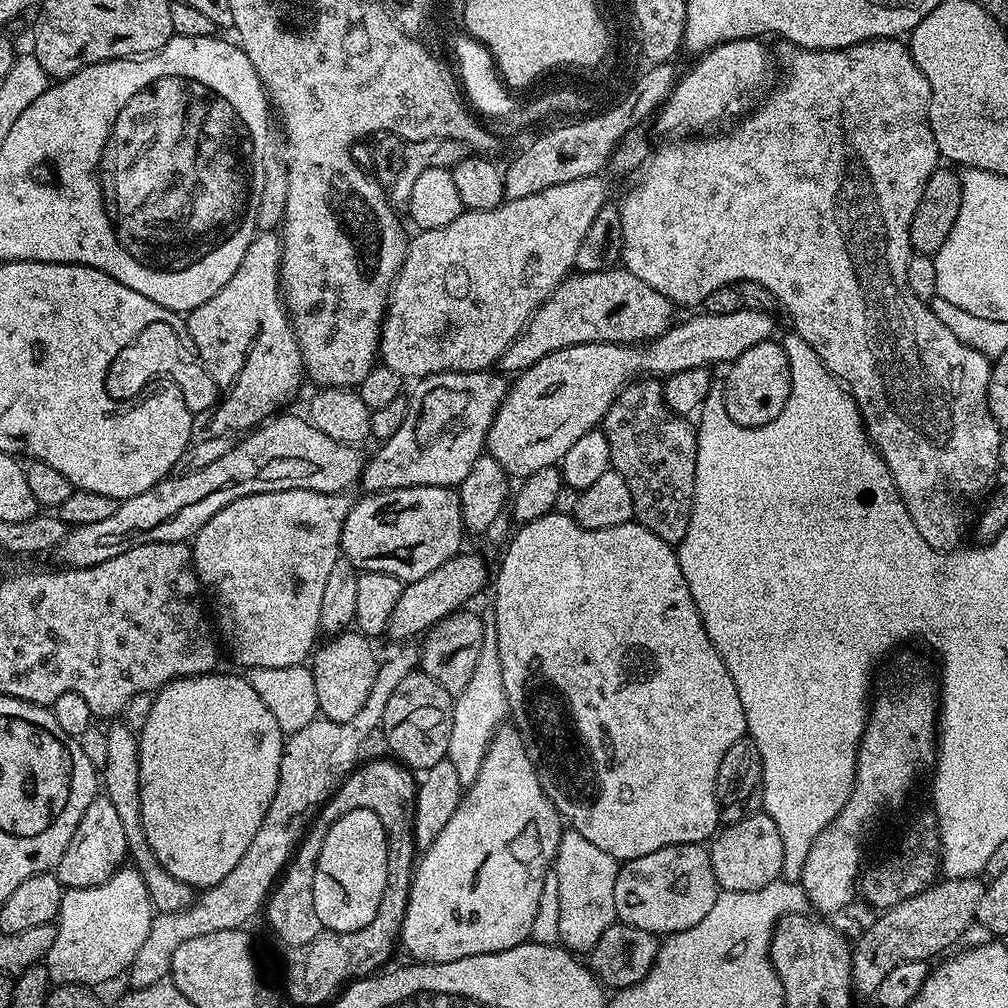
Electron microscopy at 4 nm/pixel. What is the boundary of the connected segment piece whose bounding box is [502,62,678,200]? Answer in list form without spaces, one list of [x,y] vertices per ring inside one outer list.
[[[672,62],[653,63],[648,68],[649,72],[644,70],[636,76],[630,91],[623,99],[598,111],[600,113],[597,116],[592,116],[589,120],[576,118],[573,119],[576,120],[573,124],[564,124],[561,128],[552,128],[549,132],[542,133],[536,144],[530,145],[525,152],[518,153],[509,162],[508,169],[503,169],[505,197],[509,200],[530,198],[530,194],[538,194],[538,190],[603,173],[620,139],[627,132],[641,127],[645,123],[643,120],[648,115],[651,117],[671,96],[678,79],[678,71],[676,72],[674,65]]]

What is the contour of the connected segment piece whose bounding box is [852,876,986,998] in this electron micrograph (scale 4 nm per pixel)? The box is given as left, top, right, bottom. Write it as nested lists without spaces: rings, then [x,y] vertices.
[[[975,876],[957,880],[944,878],[922,890],[922,894],[914,894],[914,898],[906,898],[893,908],[883,909],[877,915],[880,917],[865,932],[863,929],[852,944],[855,995],[875,997],[878,986],[882,986],[882,978],[886,978],[894,966],[902,966],[902,962],[928,962],[931,956],[939,957],[956,946],[951,944],[958,943],[964,931],[976,924],[978,902],[982,902],[985,887],[985,881]]]

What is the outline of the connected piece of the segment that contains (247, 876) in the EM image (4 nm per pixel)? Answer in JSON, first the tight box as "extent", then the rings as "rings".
{"extent":[126,646,420,987],"rings":[[[412,646],[401,647],[404,649],[394,653],[389,660],[379,661],[374,686],[370,686],[370,698],[366,698],[362,710],[358,710],[350,722],[317,718],[285,739],[278,790],[274,790],[274,802],[270,802],[270,810],[266,810],[266,818],[262,818],[262,826],[258,826],[254,842],[250,842],[246,854],[238,858],[238,866],[234,866],[234,870],[230,870],[218,886],[205,888],[199,893],[198,902],[177,912],[161,912],[153,919],[150,934],[146,934],[146,942],[142,942],[138,954],[134,954],[134,962],[126,973],[131,987],[152,986],[154,982],[165,979],[172,970],[174,950],[178,950],[182,942],[190,942],[190,938],[202,938],[202,934],[214,934],[218,930],[244,928],[259,912],[261,915],[274,885],[288,867],[292,853],[306,831],[303,823],[296,824],[300,816],[307,812],[315,813],[343,784],[348,773],[357,767],[364,743],[371,738],[372,731],[375,728],[377,731],[384,723],[386,702],[390,702],[402,678],[419,669],[420,649],[408,647]]]}

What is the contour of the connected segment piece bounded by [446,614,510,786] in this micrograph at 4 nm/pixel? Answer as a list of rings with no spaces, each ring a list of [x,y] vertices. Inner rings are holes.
[[[488,614],[483,617],[484,645],[478,658],[478,666],[474,666],[474,674],[470,682],[466,682],[466,690],[455,693],[454,721],[450,726],[450,746],[446,757],[454,762],[454,770],[458,770],[461,785],[467,786],[478,778],[478,770],[482,766],[482,758],[488,750],[488,744],[501,727],[504,715],[510,711],[506,698],[506,690],[502,690],[502,662],[498,662],[496,649],[496,617]]]

